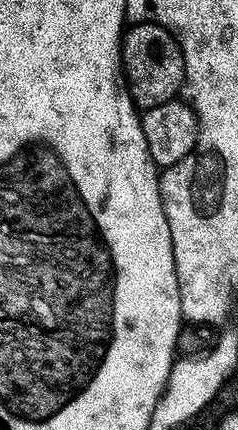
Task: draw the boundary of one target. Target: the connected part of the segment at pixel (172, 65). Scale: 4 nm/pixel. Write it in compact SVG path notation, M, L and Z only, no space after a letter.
M132 24L122 41L122 76L137 109L147 110L177 99L186 84L184 51L171 28L163 28L161 24Z

